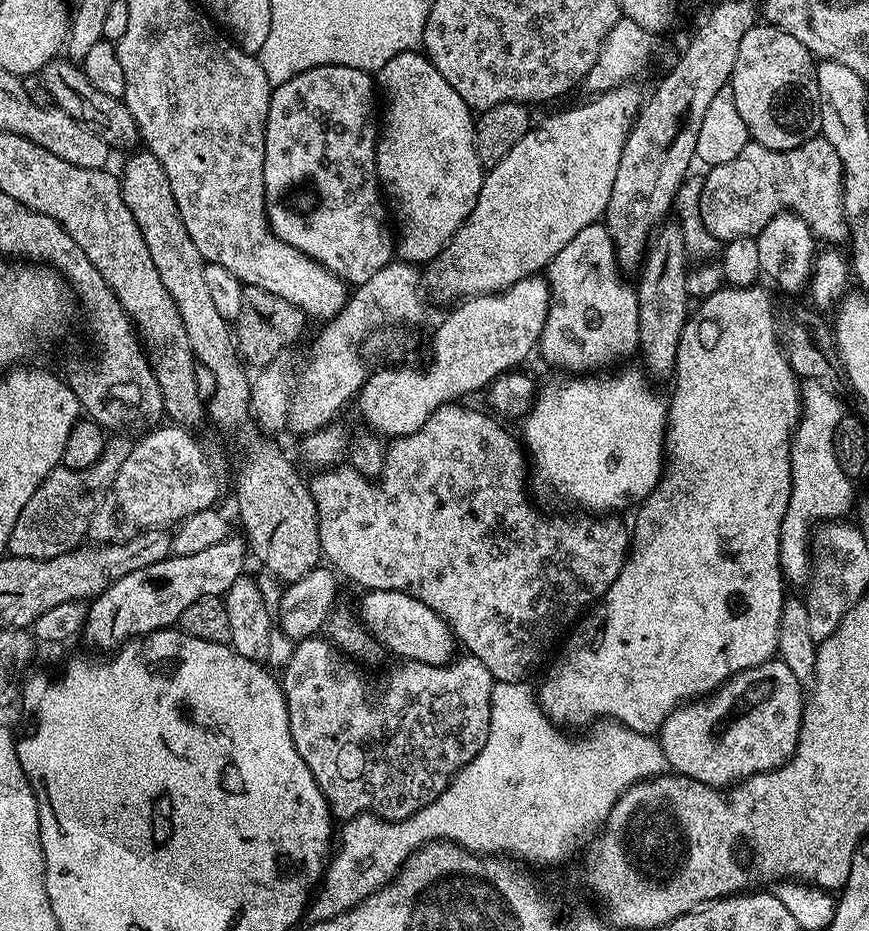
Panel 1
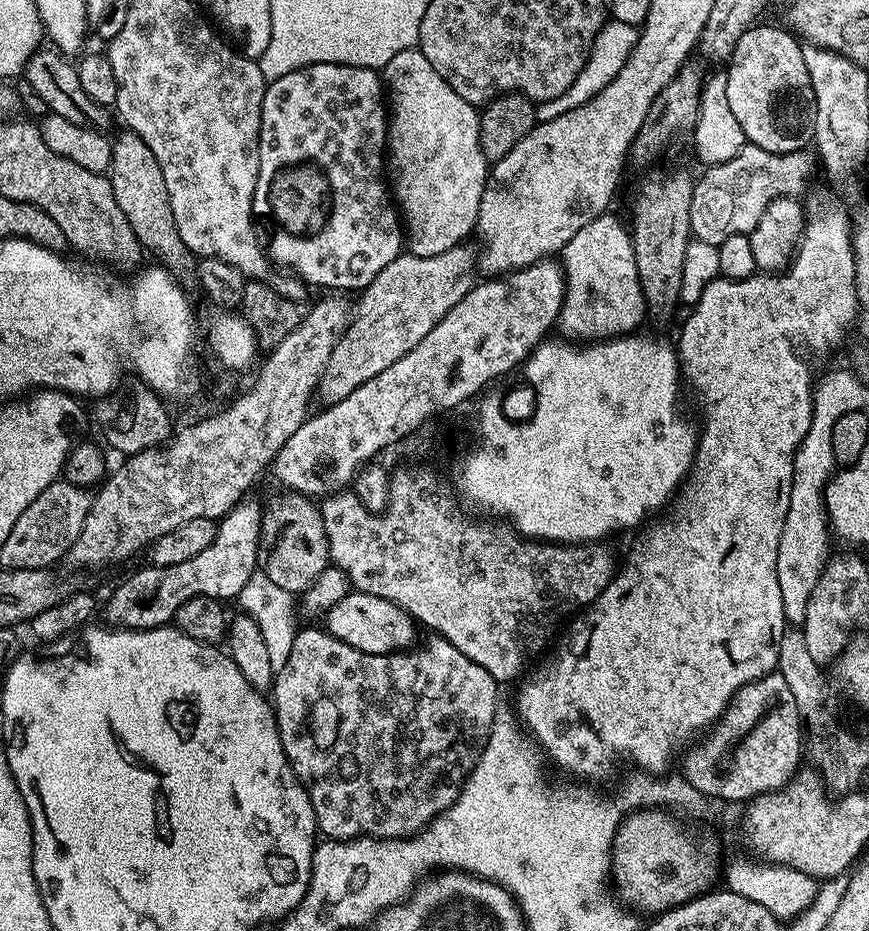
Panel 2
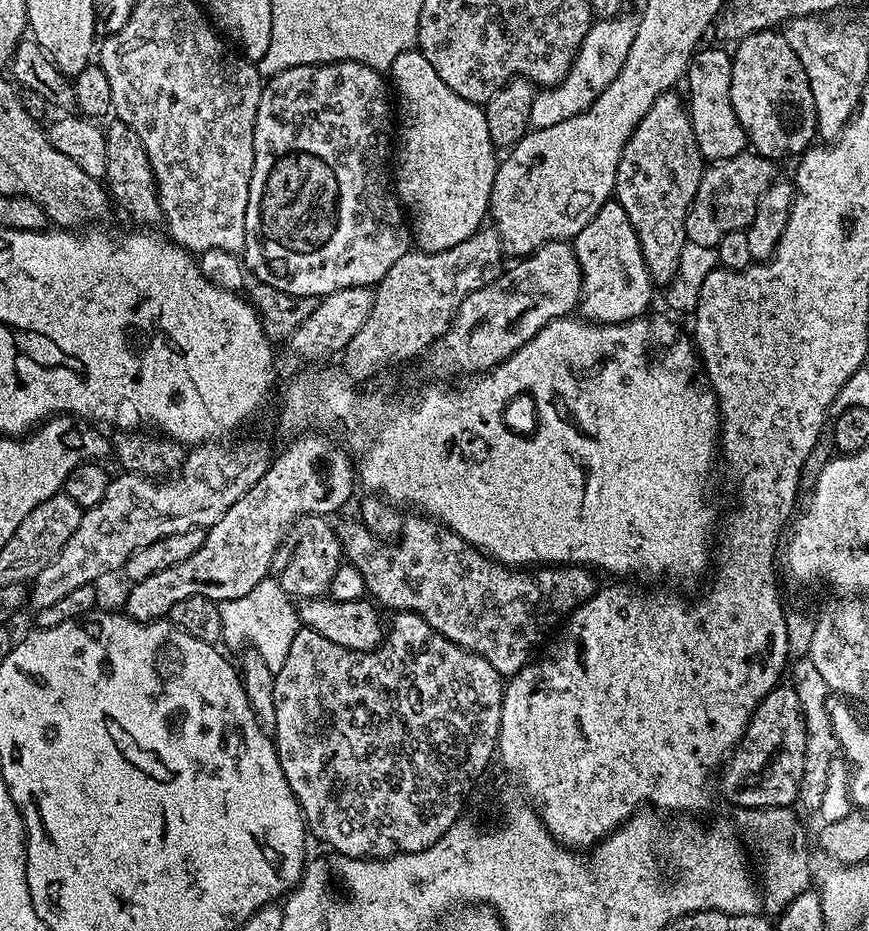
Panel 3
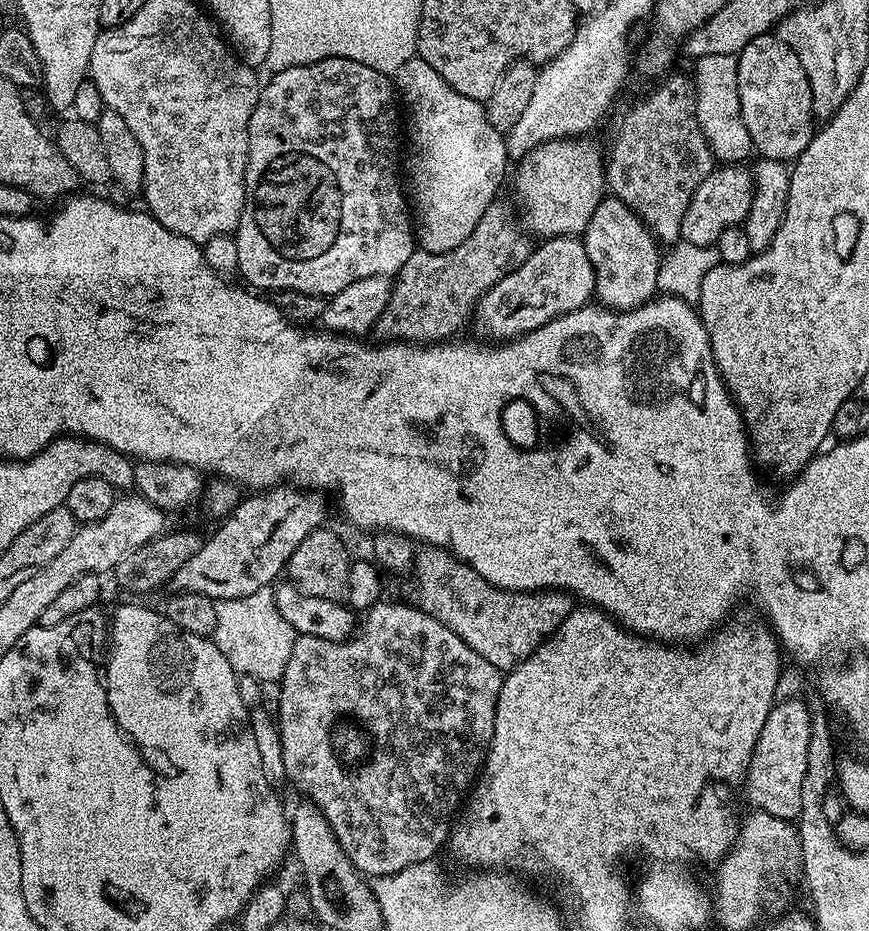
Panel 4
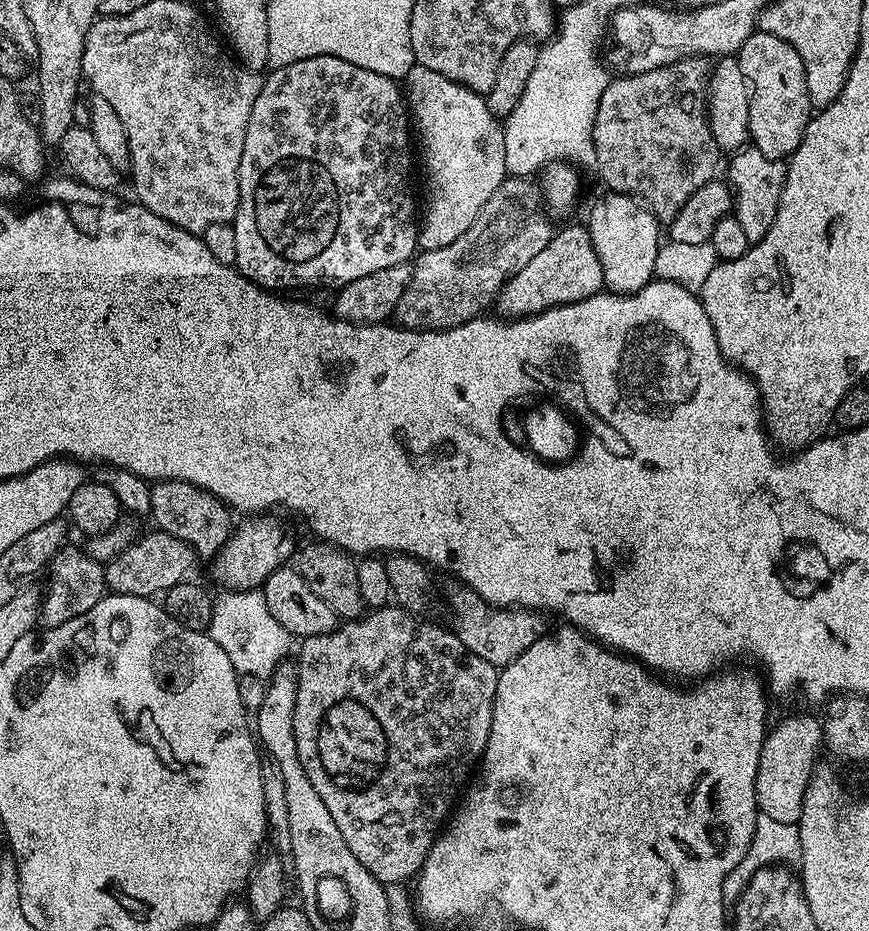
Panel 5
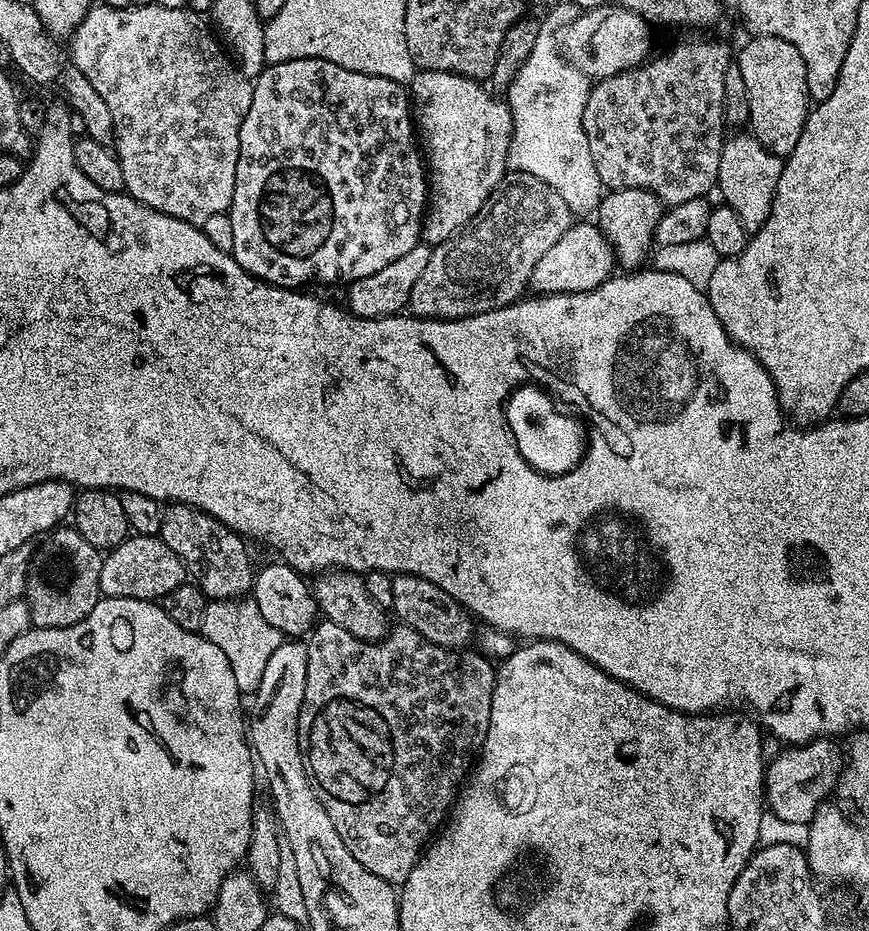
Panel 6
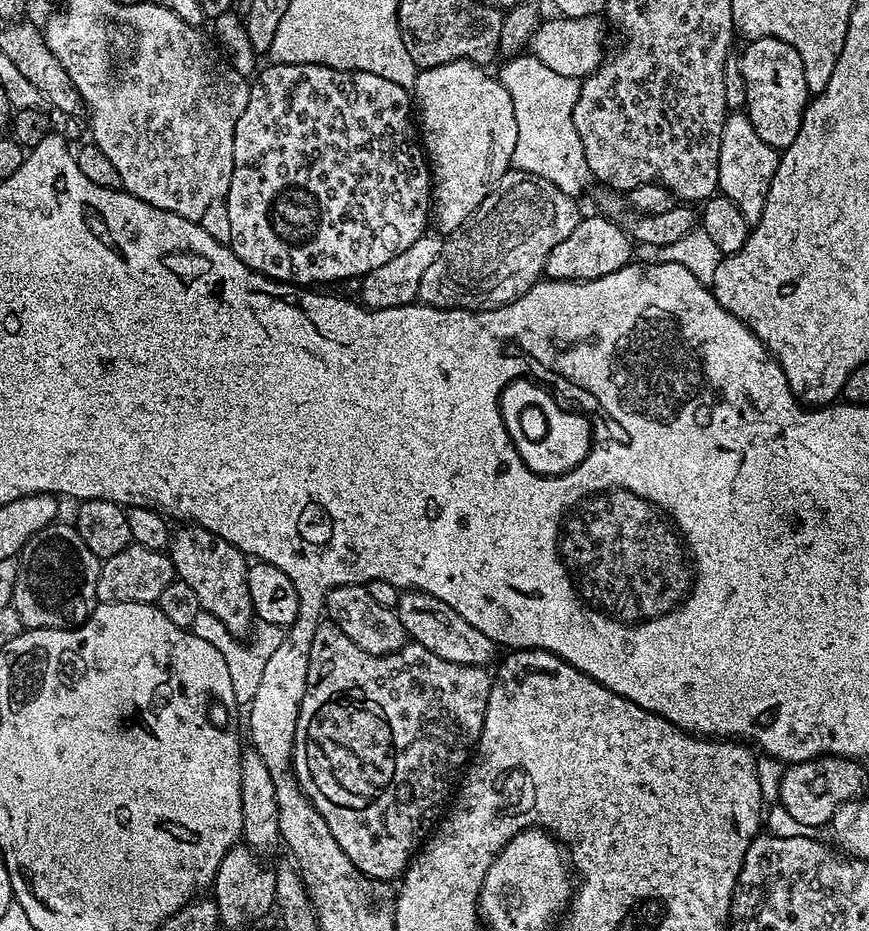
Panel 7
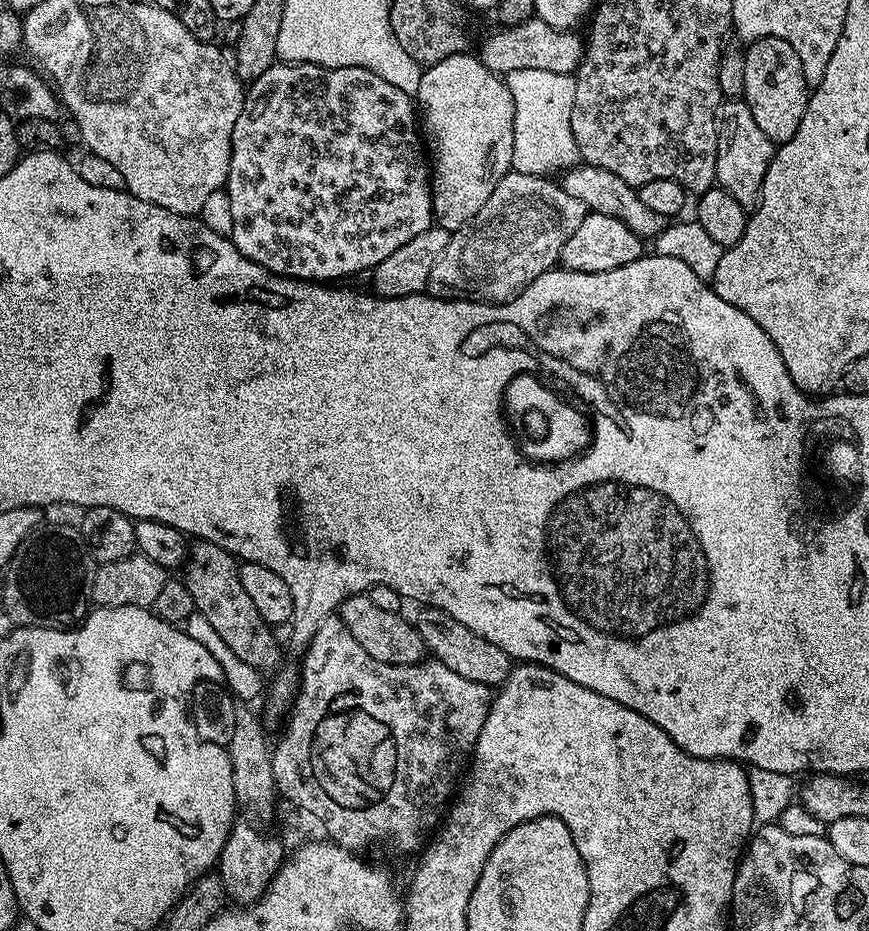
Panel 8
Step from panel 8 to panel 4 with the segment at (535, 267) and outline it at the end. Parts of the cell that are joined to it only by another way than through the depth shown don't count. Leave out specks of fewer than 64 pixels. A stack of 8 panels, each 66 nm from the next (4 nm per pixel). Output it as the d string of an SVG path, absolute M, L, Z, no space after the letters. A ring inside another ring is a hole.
M500 203L488 207L474 226L474 234L462 246L445 252L413 252L394 277L390 302L386 302L386 310L382 310L374 329L375 335L380 335L377 337L388 342L444 342L469 323L476 304L509 271L516 252L513 209Z

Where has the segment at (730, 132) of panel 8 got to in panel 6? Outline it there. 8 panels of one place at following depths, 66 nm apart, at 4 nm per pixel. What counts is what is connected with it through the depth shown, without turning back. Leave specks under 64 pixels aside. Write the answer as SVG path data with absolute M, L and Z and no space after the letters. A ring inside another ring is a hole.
M740 130L737 136L729 135L722 146L722 158L718 158L718 192L721 192L723 203L738 214L742 226L749 234L757 232L770 218L770 206L778 190L778 178L784 169L784 160L775 156L758 138L747 131Z

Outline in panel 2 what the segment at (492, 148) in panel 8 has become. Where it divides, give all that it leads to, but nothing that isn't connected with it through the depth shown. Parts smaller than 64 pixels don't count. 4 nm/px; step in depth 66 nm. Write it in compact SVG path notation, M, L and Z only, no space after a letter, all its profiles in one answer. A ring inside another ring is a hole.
M419 47L394 54L394 58L390 58L382 70L382 83L390 105L386 172L390 177L391 195L402 217L407 251L422 258L446 254L451 248L461 247L467 241L464 239L473 235L478 206L488 181L490 162L482 154L480 145L480 112L477 105L466 102L466 98L457 94L450 82L446 82L446 78L442 78L442 74L430 66L426 54L422 54Z

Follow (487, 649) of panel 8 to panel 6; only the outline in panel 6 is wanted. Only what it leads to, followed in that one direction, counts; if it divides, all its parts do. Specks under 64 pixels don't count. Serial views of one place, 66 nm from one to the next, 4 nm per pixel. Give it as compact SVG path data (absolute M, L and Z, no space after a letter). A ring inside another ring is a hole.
M395 573L392 576L393 587L392 612L401 623L418 630L424 638L443 648L465 649L471 638L473 641L475 625L471 615L461 607L456 599L451 598L440 586L420 578L418 575Z

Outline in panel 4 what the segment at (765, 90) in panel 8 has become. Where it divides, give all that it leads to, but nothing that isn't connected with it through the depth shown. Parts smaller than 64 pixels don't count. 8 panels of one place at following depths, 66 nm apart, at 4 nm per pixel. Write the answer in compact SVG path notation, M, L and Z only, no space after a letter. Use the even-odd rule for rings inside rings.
M765 34L738 53L736 65L742 122L750 130L753 149L766 160L795 161L806 150L814 131L810 82L798 54L776 35Z

